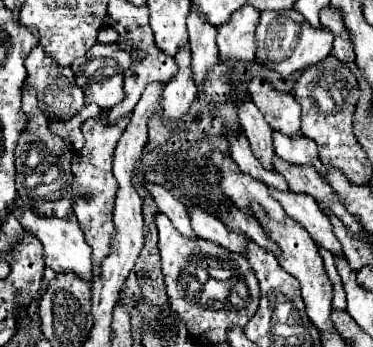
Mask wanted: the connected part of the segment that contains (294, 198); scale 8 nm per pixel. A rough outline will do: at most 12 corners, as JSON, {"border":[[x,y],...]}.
{"border":[[269,188],[309,236],[343,254],[329,218],[307,194]]}

